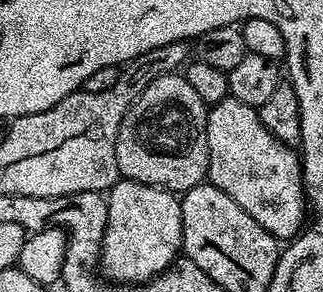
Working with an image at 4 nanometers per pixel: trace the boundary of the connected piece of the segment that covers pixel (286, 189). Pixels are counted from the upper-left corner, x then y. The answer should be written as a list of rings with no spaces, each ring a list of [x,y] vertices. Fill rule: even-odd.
[[[227,97],[219,104],[208,107],[205,115],[205,139],[209,153],[208,181],[222,190],[255,224],[259,224],[275,239],[292,240],[301,233],[307,222],[307,203],[305,185],[301,183],[301,159],[292,146],[280,142],[269,129],[261,123],[258,107],[243,104],[243,100]]]

